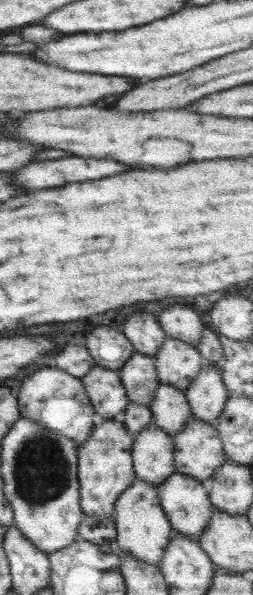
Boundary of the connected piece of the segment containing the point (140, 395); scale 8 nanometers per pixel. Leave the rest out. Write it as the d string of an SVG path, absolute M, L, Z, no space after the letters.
M135 351L118 373L128 399L138 405L150 406L159 386L155 359Z

